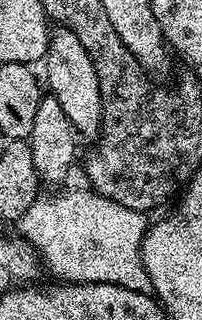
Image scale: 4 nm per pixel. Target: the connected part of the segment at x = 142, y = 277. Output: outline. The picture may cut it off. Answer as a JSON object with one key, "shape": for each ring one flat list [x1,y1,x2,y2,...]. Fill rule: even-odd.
{"shape":[[87,188,84,189,76,189,73,193,60,193,57,197,47,197,47,195,37,197,36,202,30,207,30,211,26,211,26,215,22,215,19,219,19,236,29,241,36,248,36,252,40,254,41,262,46,266,47,272,49,269,56,276,53,278,59,279,61,282,73,285,77,285,78,283,114,283,118,287,130,287,130,291,149,292,150,286,148,284,148,276,146,275,146,267,142,263,142,255,140,254,142,239,144,238,144,234,148,232,149,218,130,207,122,207,122,203,114,203,110,199,106,199,100,193,89,191]]}

